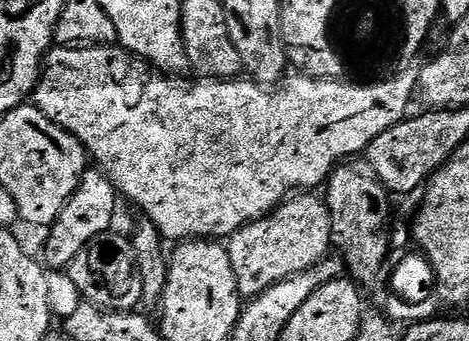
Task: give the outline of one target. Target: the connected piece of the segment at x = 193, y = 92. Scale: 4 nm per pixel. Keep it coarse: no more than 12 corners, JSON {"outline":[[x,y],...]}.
{"outline":[[54,46],[35,106],[162,240],[221,241],[410,112],[420,72],[189,84]]}

